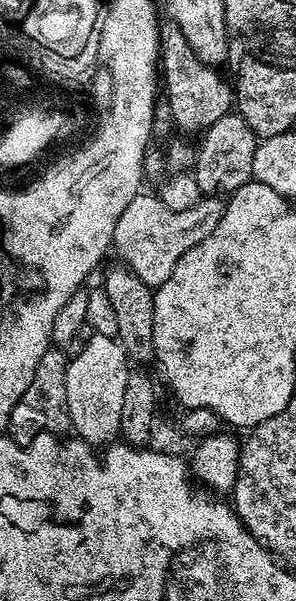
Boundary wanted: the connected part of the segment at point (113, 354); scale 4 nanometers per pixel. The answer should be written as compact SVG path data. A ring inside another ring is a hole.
M98 334L88 337L83 340L82 350L68 359L65 398L74 435L92 446L106 446L119 436L129 361L116 337Z

